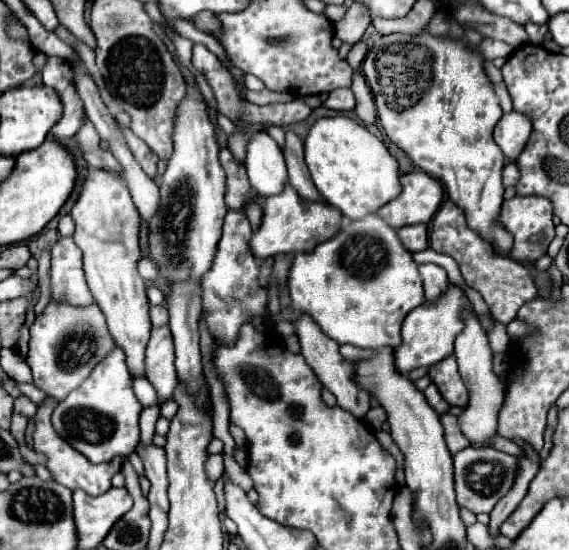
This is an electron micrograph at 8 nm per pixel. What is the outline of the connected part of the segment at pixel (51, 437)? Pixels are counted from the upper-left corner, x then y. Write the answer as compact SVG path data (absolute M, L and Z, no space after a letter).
M46 398L40 406L38 406L38 412L34 416L34 422L36 422L36 430L34 430L34 450L46 454L48 462L46 462L46 468L52 472L54 480L70 490L76 490L76 488L82 488L84 492L88 492L90 496L100 496L102 492L106 492L110 486L112 486L112 476L116 472L120 472L120 466L122 466L122 456L116 456L114 460L110 462L104 462L104 464L92 464L90 460L86 460L86 456L78 454L74 448L70 448L70 444L64 440L64 438L58 438L58 432L54 430L52 422L50 422L50 414L54 410L56 402L54 398Z

